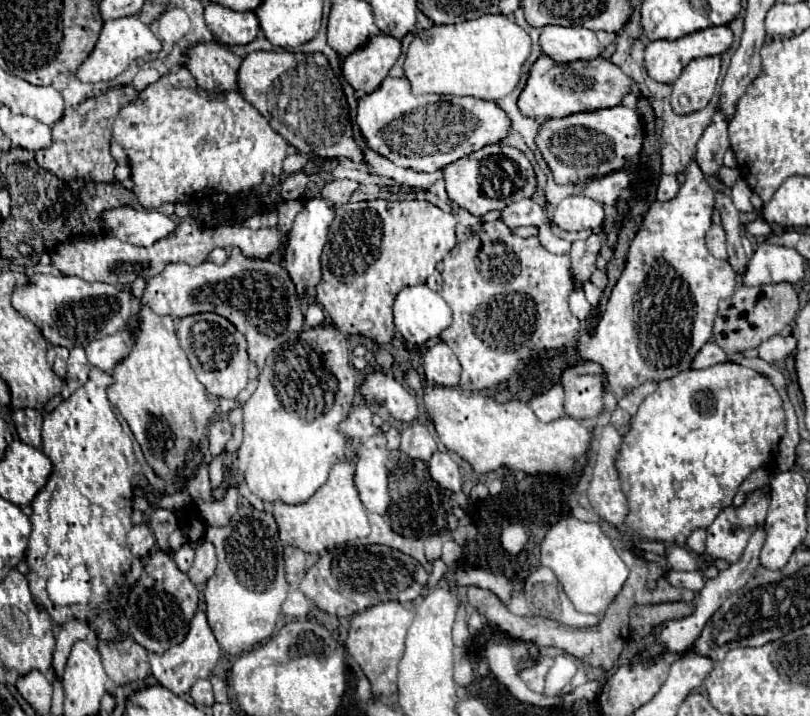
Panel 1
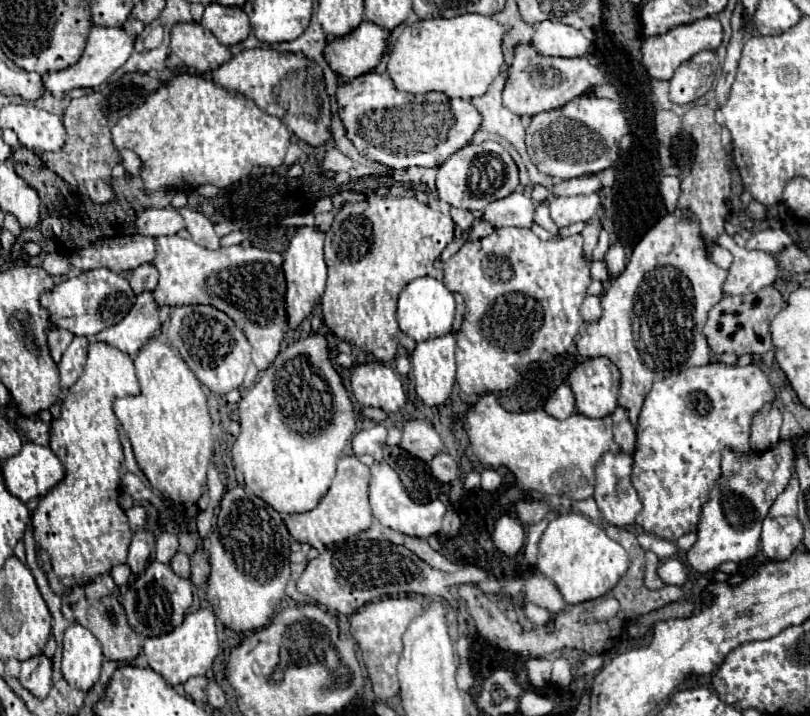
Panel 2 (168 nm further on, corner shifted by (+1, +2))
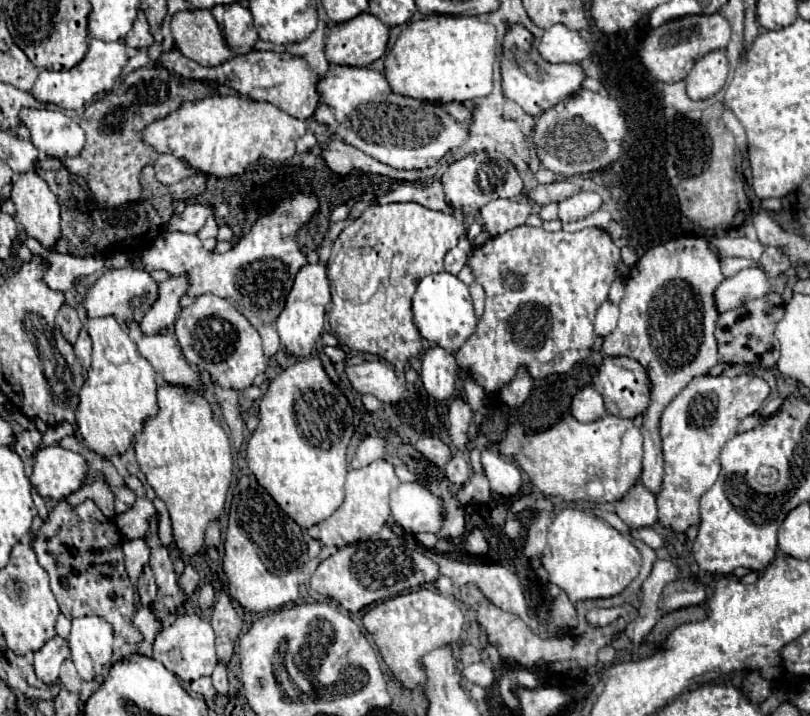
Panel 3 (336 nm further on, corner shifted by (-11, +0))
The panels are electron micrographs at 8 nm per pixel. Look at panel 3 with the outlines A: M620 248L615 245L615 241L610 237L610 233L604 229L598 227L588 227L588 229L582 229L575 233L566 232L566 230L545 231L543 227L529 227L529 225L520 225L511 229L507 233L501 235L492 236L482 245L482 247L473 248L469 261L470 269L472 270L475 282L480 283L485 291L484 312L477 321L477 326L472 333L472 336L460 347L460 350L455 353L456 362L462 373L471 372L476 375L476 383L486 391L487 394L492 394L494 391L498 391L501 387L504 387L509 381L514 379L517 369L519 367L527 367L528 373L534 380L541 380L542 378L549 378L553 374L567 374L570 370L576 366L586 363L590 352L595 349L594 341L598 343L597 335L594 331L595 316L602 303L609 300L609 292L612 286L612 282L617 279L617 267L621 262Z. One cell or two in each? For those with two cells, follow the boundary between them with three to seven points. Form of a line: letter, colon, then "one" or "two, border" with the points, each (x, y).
A: one

